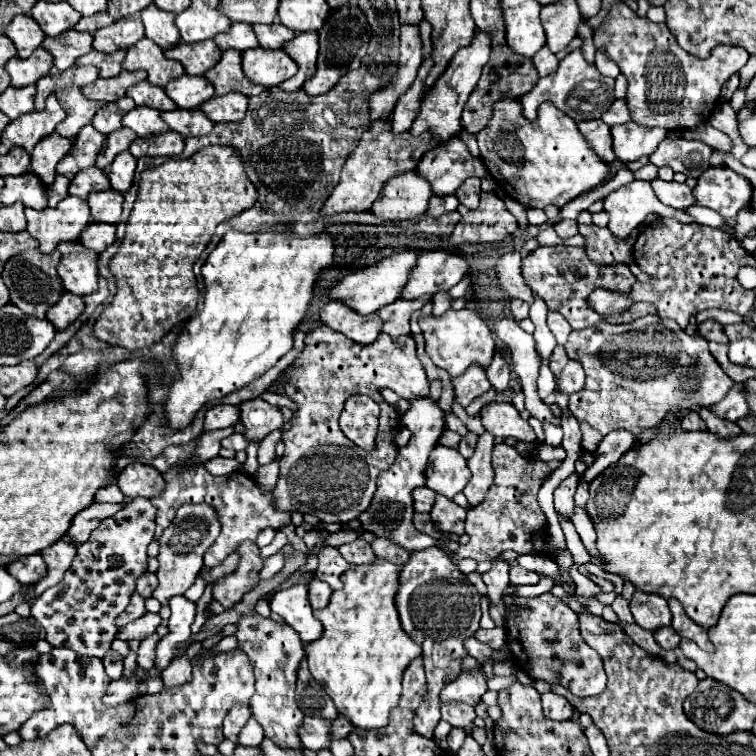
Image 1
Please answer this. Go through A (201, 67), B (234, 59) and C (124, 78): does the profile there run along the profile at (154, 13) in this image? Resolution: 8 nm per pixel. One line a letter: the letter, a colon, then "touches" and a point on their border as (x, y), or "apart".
A: touches (172, 46)
B: apart
C: apart

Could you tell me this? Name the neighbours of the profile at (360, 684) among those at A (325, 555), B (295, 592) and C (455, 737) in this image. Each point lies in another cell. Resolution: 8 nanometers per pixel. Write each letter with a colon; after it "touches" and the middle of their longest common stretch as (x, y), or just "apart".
A: touches (341, 579)
B: touches (322, 628)
C: apart

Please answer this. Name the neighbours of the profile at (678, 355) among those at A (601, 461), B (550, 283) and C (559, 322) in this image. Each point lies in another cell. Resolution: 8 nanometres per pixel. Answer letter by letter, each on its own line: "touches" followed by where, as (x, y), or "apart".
A: touches (625, 430)
B: touches (600, 322)
C: touches (567, 337)

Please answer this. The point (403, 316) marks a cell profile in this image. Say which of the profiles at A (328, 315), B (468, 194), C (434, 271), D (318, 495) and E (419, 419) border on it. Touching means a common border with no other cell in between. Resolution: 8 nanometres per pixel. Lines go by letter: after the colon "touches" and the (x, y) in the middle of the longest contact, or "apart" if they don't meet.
A: touches (381, 321)
B: apart
C: touches (415, 298)
D: touches (394, 337)
E: apart

